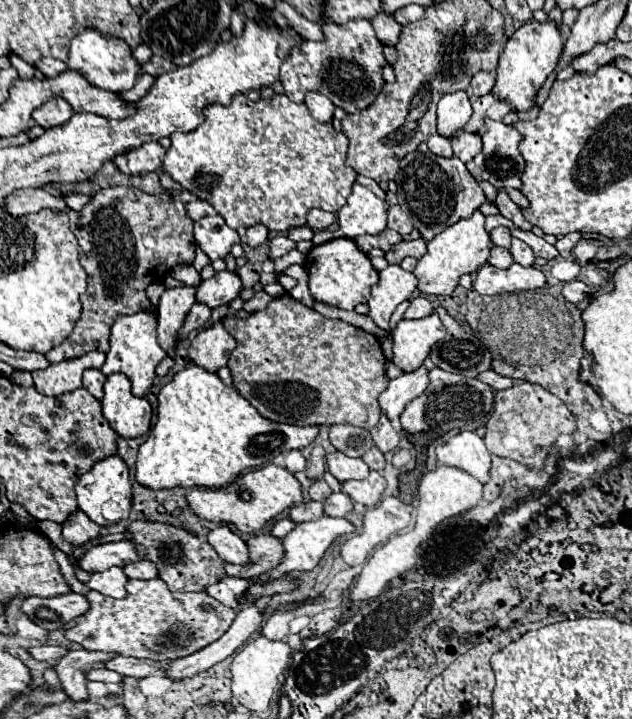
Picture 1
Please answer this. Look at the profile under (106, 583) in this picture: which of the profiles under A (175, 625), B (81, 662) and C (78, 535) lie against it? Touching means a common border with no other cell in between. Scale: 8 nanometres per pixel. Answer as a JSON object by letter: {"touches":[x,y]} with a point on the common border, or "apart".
{"A":{"touches":[110,595]},"B":"apart","C":"apart"}

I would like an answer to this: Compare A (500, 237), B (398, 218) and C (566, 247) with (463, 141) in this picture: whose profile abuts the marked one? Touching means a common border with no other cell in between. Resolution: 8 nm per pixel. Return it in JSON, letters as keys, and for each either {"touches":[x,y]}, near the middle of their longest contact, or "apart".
{"A":"apart","B":"apart","C":"apart"}

